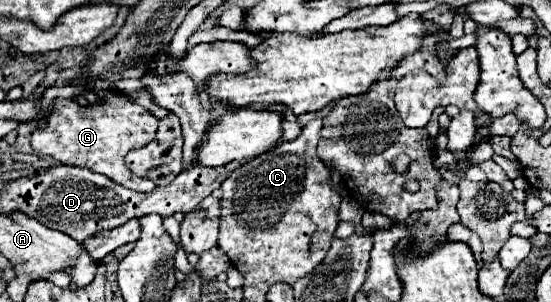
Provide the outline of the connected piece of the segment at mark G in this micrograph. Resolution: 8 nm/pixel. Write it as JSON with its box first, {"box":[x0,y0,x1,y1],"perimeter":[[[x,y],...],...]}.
{"box":[32,91,158,193],"perimeter":[[[86,91],[74,99],[56,99],[54,111],[48,119],[48,127],[32,133],[32,149],[40,155],[48,155],[64,165],[82,165],[96,173],[106,175],[110,181],[132,189],[148,193],[156,185],[148,179],[132,175],[124,163],[128,151],[146,147],[158,129],[158,119],[138,103],[122,95],[112,95],[114,103],[102,103],[102,91]]]}

